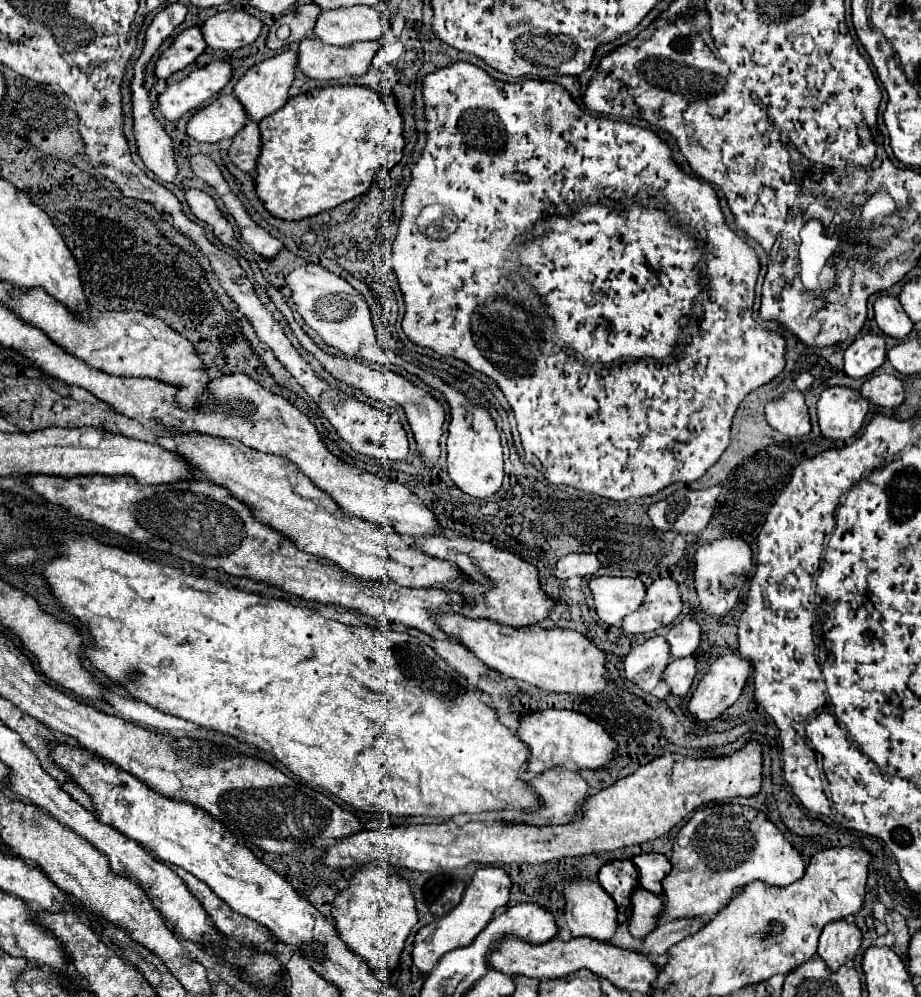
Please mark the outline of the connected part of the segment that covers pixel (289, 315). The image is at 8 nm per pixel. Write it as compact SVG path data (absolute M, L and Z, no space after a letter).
M275 298L275 300L271 300L271 302L273 302L275 308L285 316L285 320L287 320L287 324L291 326L291 330L293 330L295 338L299 340L299 344L301 344L307 352L311 352L311 354L315 356L315 360L319 360L321 366L323 366L335 380L339 380L339 382L343 382L343 384L347 384L347 386L353 386L353 388L361 390L363 396L373 398L373 400L377 400L377 402L381 402L381 404L385 404L385 406L391 406L391 404L401 406L401 408L405 410L405 416L407 416L409 426L411 426L411 430L413 430L413 436L415 436L415 442L417 442L417 450L419 450L423 462L425 462L427 466L435 466L435 464L437 464L439 452L441 452L441 450L439 450L439 438L441 438L441 426L443 426L443 422L445 422L445 412L443 412L441 404L439 404L433 396L429 396L425 390L413 386L407 378L403 378L403 376L399 376L399 374L389 374L389 372L373 370L373 368L361 364L359 360L353 360L353 358L339 358L339 356L331 356L331 354L323 352L309 336L305 336L303 328L295 322L293 312L291 312L291 308L289 308L285 302L281 302L279 298Z

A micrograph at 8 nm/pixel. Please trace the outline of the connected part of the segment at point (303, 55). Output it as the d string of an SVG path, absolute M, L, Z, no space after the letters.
M305 38L299 44L297 68L313 80L337 80L361 76L379 50L379 42L355 42L353 46L329 46L317 38Z

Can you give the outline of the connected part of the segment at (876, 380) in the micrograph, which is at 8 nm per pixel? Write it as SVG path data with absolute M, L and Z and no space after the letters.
M875 374L863 382L861 394L873 400L877 406L897 408L903 402L903 384L891 374Z

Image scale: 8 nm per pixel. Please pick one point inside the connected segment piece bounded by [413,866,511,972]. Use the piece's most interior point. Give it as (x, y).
(488, 890)

